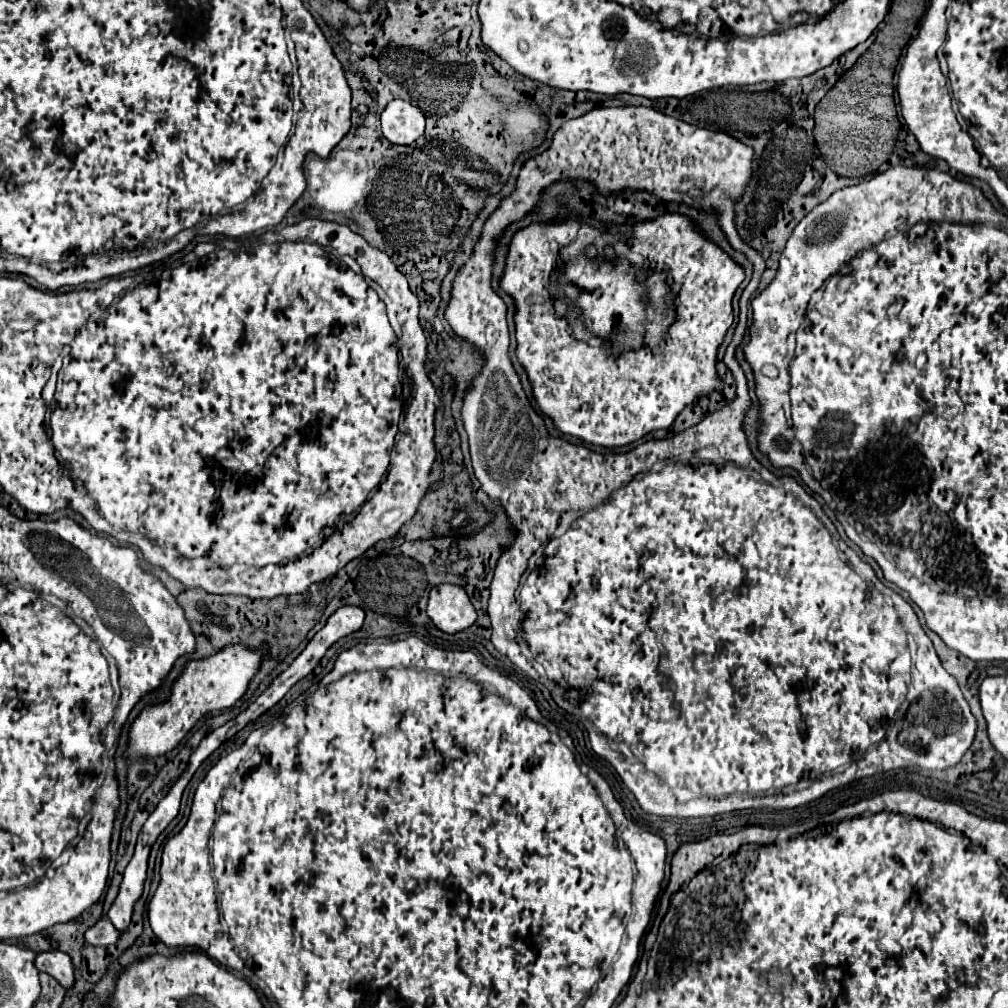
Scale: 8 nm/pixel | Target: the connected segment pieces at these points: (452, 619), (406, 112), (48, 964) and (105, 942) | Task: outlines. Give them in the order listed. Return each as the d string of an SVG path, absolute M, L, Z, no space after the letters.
M442 583L430 591L426 607L434 625L444 633L458 633L476 621L476 611L464 587Z
M394 99L382 111L382 133L390 143L410 145L424 133L424 113L410 101Z
M48 951L36 955L38 971L52 975L64 989L74 987L74 963L72 957L62 951Z
M100 919L92 929L88 929L88 933L84 935L86 943L90 945L98 945L98 947L110 947L114 943L118 943L118 939L122 937L122 931L118 931L108 919Z

